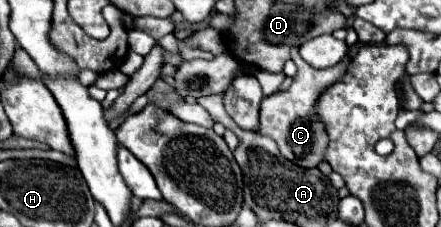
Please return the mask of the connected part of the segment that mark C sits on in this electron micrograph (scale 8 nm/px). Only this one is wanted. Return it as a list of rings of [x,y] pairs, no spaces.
[[[293,49],[291,59],[297,63],[299,71],[293,77],[293,85],[287,91],[277,91],[277,93],[273,93],[269,97],[263,97],[261,111],[259,111],[259,135],[271,137],[277,143],[281,155],[285,159],[293,161],[295,165],[317,167],[323,161],[323,153],[325,153],[325,149],[329,145],[329,137],[327,137],[325,125],[319,121],[315,105],[317,105],[319,95],[325,89],[329,89],[333,85],[333,81],[337,81],[347,71],[351,55],[347,53],[343,57],[345,61],[339,61],[337,67],[331,67],[331,69],[315,69],[315,67],[307,65],[299,57],[297,49]]]

